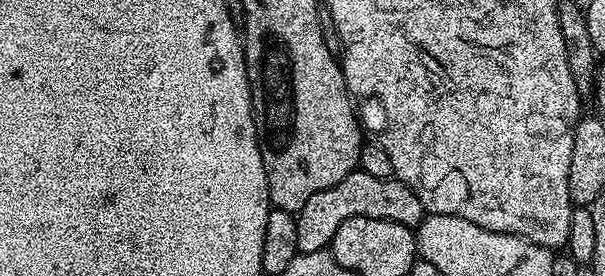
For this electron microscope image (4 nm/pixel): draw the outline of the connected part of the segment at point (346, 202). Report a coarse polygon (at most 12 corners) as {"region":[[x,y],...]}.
{"region":[[354,170],[296,213],[298,253],[328,249],[356,216],[416,226],[400,180]]}

